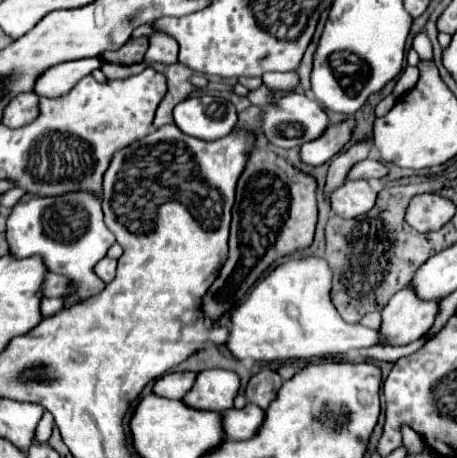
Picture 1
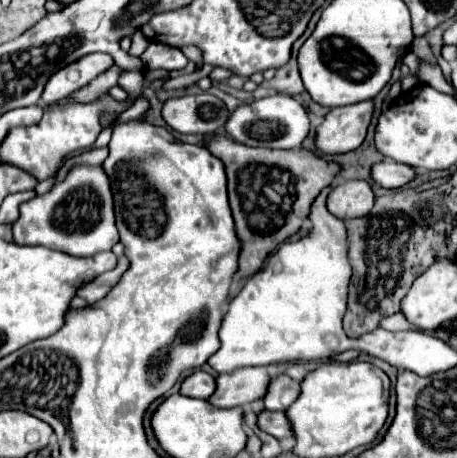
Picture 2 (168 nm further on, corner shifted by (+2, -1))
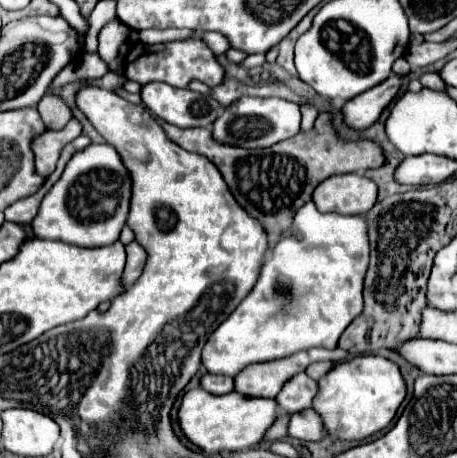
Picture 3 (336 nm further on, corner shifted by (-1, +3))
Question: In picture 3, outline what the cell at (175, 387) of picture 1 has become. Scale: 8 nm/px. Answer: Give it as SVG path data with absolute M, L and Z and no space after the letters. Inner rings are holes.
M204 374L200 378L200 388L204 388L210 394L228 394L234 388L234 378L228 376L216 376L216 374Z

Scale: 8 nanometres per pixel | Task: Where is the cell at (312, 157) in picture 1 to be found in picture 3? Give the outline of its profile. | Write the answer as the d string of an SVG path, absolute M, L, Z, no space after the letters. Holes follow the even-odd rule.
M392 74L382 84L366 90L360 96L346 102L342 108L346 126L352 130L370 128L380 118L382 110L390 104L390 100L398 94L398 90L400 90L400 76Z

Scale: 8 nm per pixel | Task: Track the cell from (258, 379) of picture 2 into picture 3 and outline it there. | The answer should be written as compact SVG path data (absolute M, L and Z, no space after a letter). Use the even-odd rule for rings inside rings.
M310 348L280 360L250 364L244 370L240 370L238 376L234 378L234 392L240 392L242 396L254 396L254 398L276 398L282 384L294 374L304 372L308 364L318 360L342 362L346 360L346 354L348 352L342 348L334 348L334 350Z

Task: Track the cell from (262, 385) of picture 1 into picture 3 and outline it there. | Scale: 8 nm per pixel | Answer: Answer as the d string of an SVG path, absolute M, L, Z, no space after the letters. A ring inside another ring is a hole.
M296 374L294 380L288 380L282 386L282 390L276 396L276 402L286 412L294 414L310 408L314 396L316 396L316 382L310 380L306 374Z

